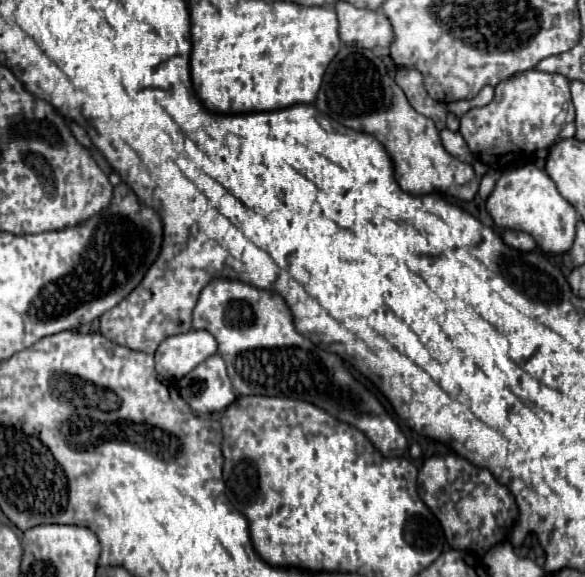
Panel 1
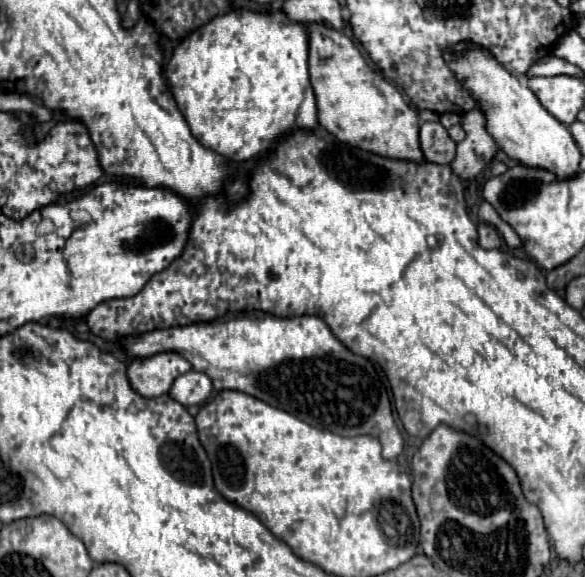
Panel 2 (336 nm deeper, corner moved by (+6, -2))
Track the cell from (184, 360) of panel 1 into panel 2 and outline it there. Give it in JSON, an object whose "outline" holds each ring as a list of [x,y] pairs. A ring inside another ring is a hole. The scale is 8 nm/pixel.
{"outline":[[[159,352],[149,358],[135,358],[127,370],[131,386],[147,398],[167,394],[177,376],[191,370],[191,364],[177,352]]]}

